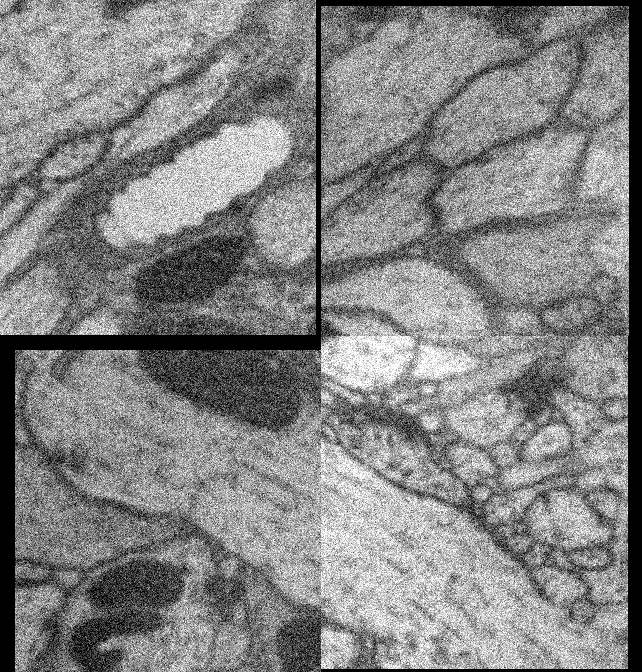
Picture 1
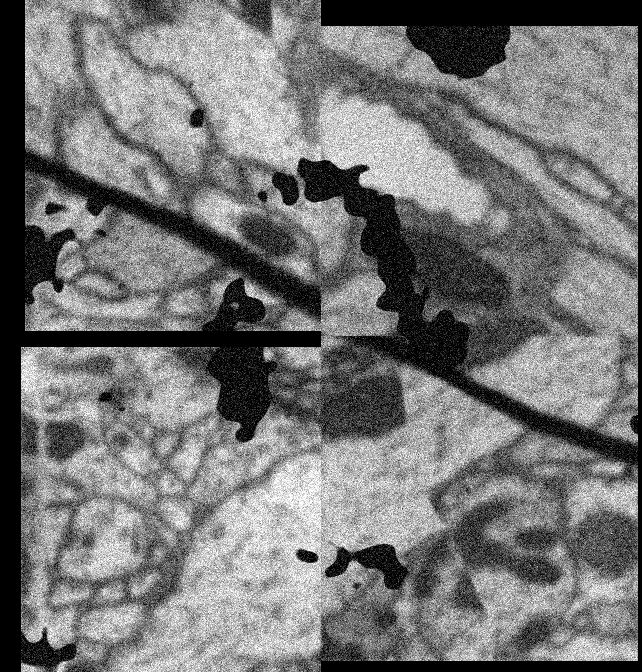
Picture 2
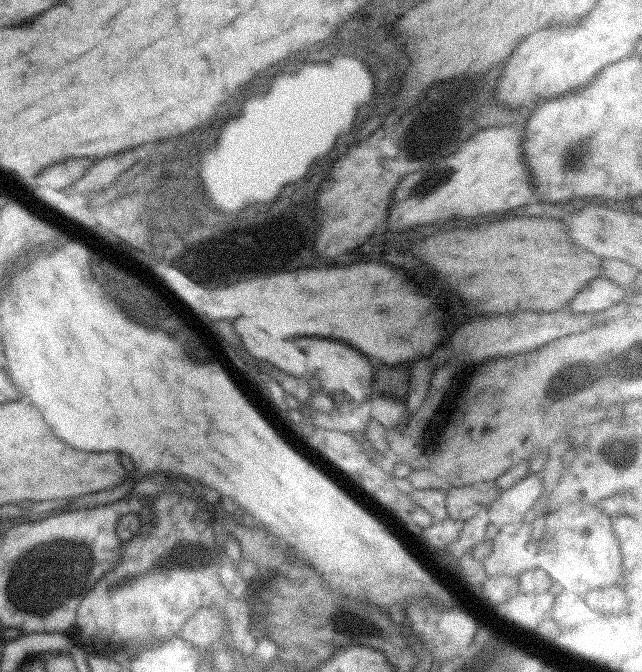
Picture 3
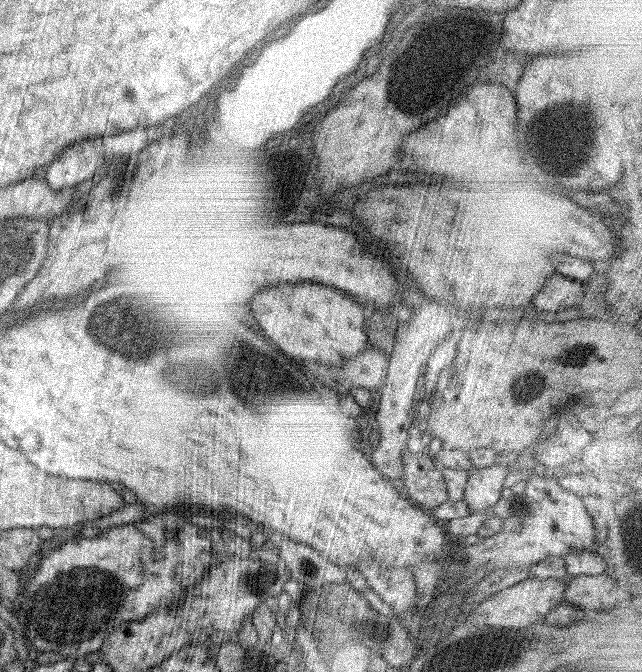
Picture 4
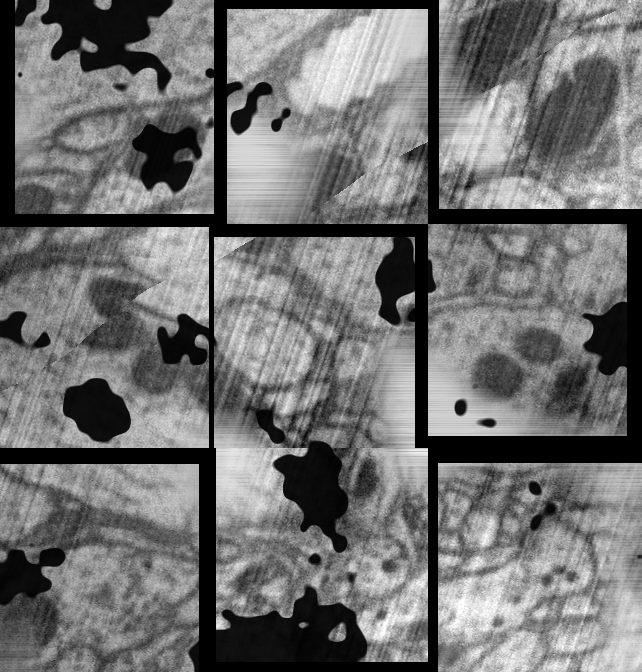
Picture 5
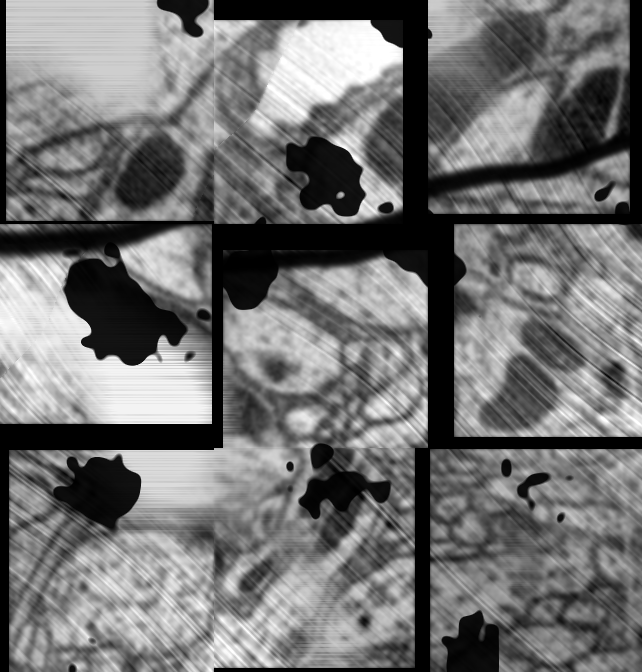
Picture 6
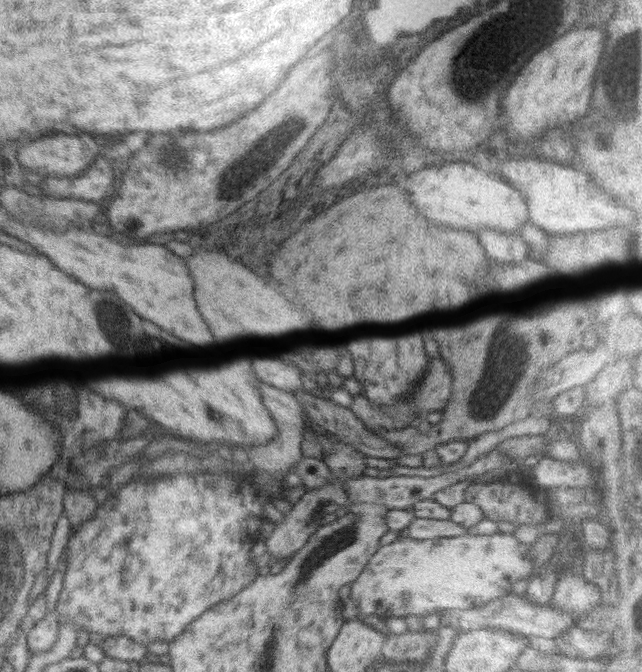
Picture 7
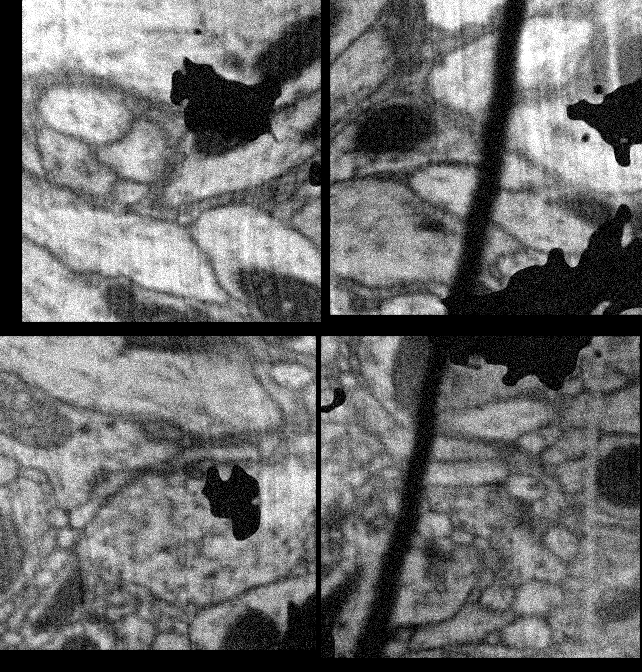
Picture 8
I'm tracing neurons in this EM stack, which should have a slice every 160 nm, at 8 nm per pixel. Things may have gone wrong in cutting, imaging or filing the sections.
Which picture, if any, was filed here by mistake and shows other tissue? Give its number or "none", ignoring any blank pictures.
none

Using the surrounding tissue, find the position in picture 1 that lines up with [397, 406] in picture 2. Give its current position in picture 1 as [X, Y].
[298, 434]

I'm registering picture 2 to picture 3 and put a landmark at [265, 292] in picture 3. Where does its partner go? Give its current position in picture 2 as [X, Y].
[371, 285]

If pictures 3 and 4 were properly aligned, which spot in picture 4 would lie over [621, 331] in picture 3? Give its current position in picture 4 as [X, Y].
[582, 334]

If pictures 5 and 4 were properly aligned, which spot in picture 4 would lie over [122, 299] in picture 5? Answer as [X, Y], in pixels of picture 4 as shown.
[111, 319]

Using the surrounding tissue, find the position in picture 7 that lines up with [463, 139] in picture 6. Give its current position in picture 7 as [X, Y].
[500, 110]

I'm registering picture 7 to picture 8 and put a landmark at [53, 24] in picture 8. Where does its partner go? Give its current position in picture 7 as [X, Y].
[13, 69]

